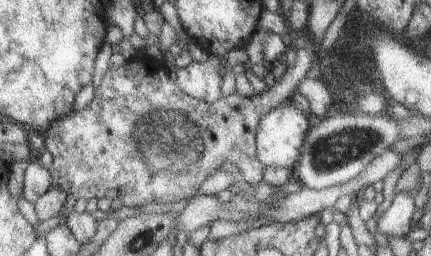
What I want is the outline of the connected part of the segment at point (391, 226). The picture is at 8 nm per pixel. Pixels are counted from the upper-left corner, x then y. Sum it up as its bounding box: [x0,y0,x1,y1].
[370,192,414,239]

